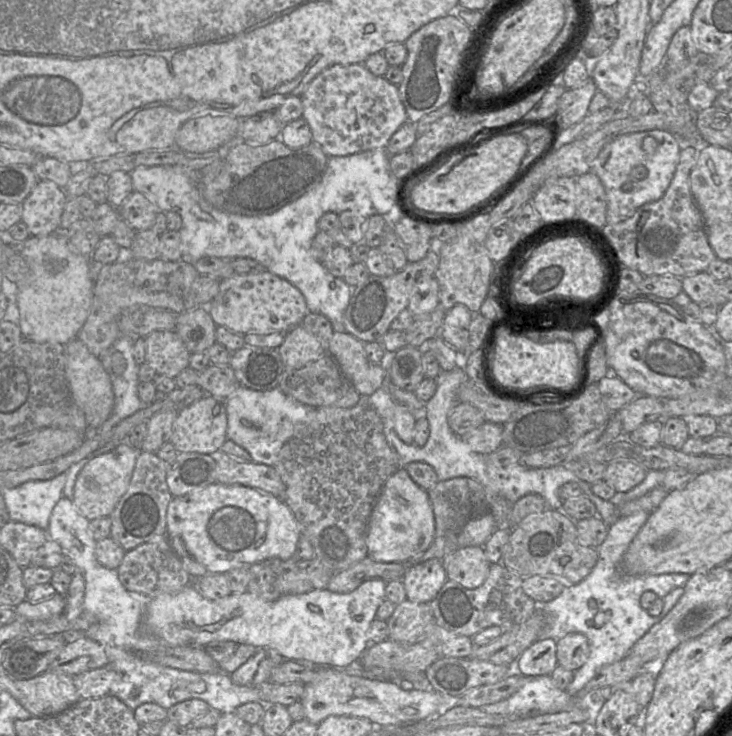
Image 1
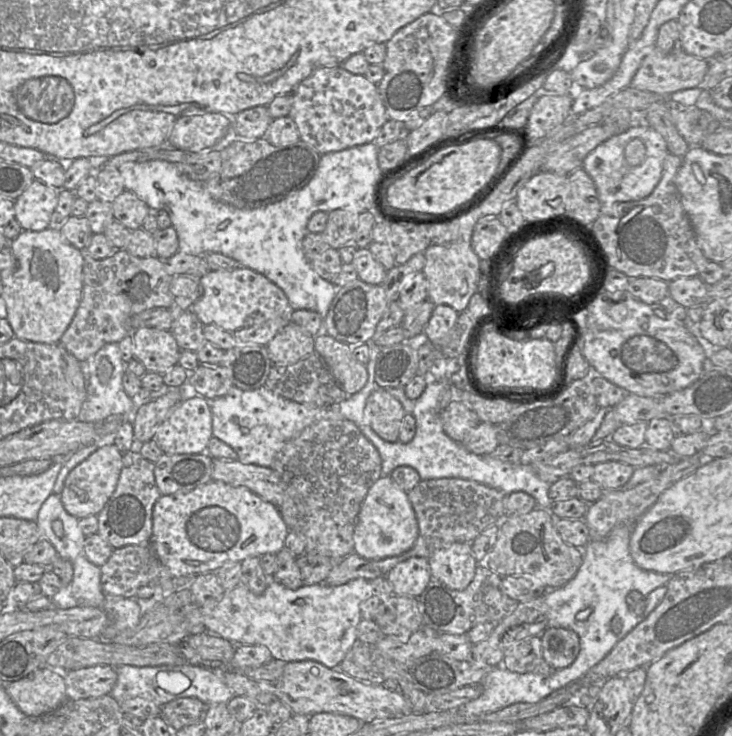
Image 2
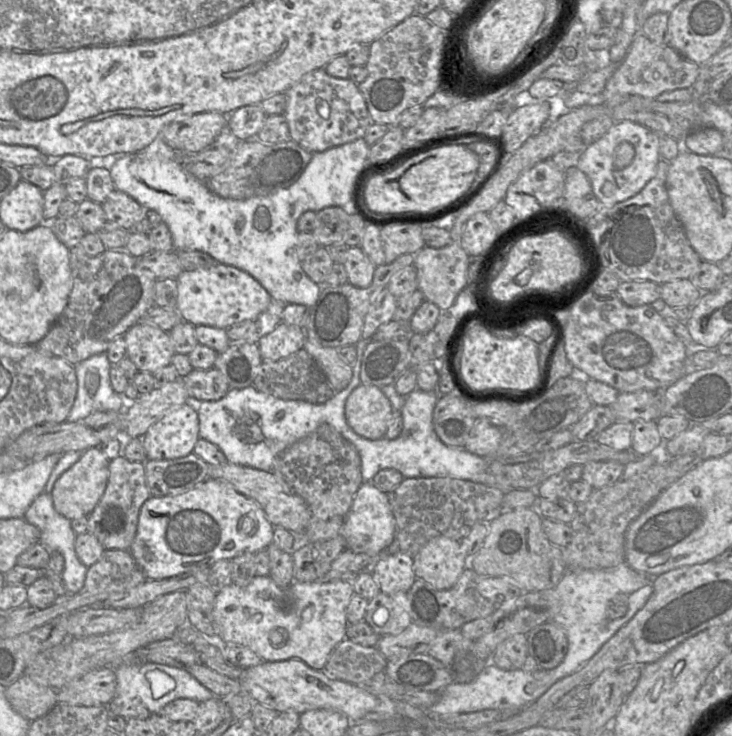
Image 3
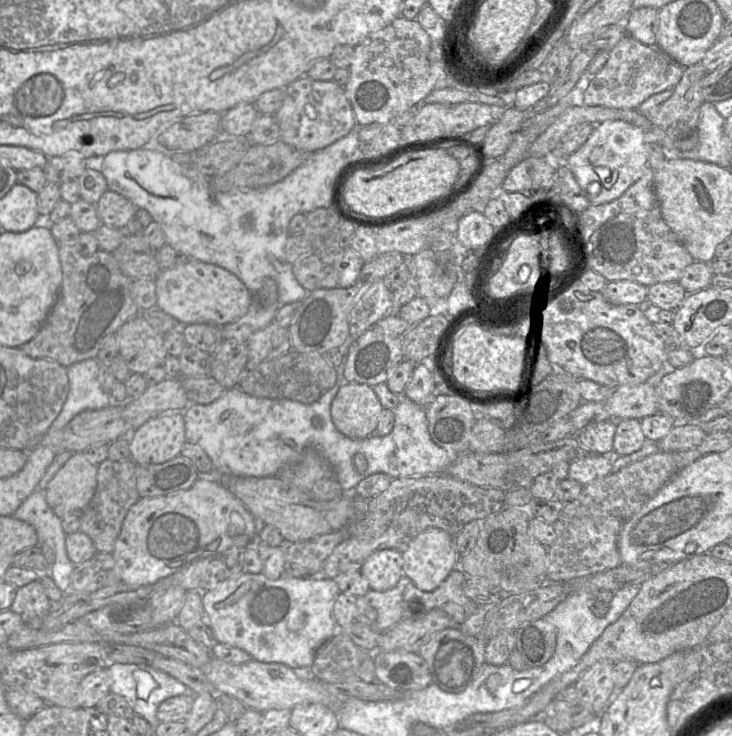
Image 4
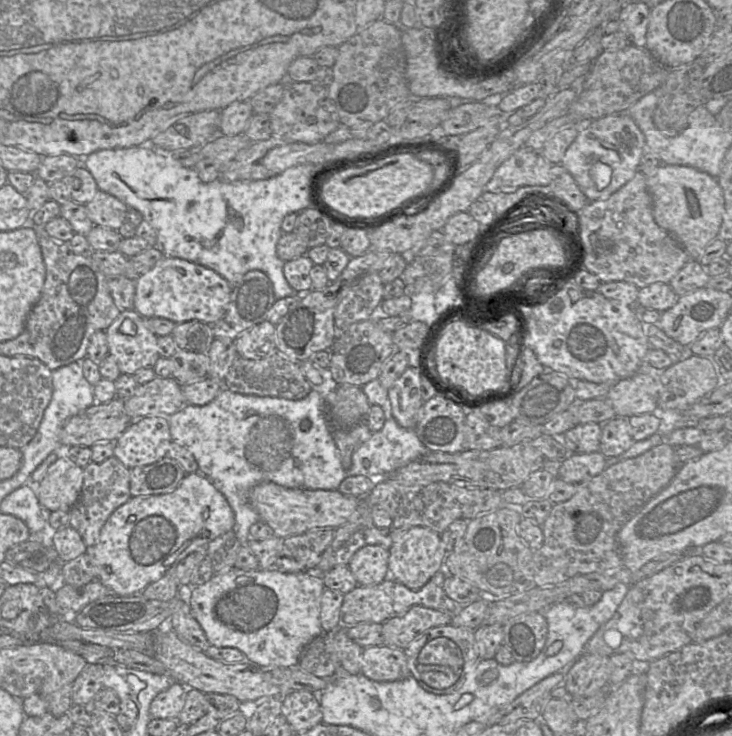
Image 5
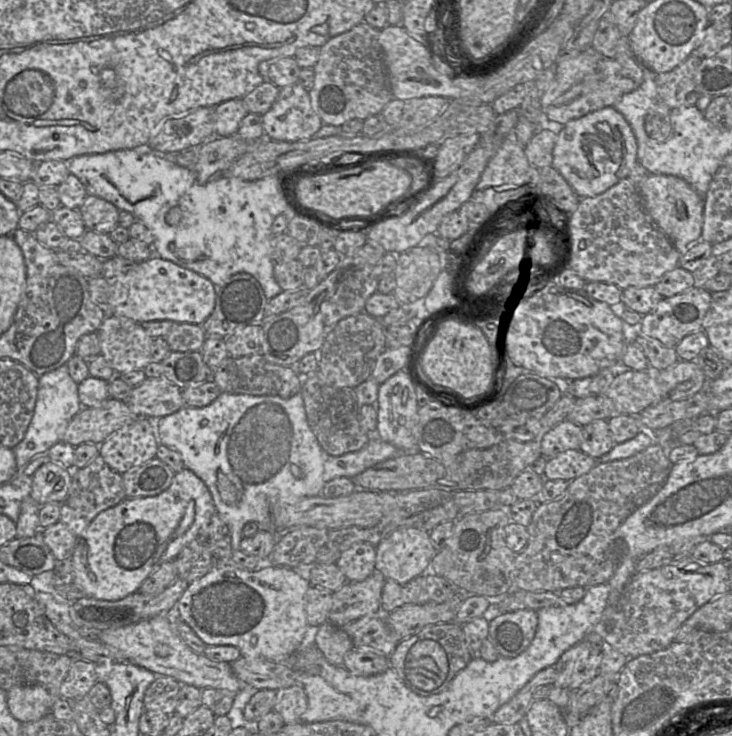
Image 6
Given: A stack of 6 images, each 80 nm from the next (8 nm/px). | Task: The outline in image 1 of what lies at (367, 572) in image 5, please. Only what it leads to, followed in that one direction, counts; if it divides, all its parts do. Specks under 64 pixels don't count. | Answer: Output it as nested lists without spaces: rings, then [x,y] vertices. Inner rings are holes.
[[[430,559],[411,567],[401,581],[409,600],[429,604],[447,580],[442,559]]]

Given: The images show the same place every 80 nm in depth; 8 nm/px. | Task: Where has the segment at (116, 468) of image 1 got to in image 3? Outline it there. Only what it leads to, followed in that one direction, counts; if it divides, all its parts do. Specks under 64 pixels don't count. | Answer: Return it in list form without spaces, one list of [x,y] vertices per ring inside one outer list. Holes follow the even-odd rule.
[[[99,447],[84,451],[79,460],[59,477],[53,487],[51,497],[55,510],[69,520],[88,516],[104,494],[109,465],[110,459]]]

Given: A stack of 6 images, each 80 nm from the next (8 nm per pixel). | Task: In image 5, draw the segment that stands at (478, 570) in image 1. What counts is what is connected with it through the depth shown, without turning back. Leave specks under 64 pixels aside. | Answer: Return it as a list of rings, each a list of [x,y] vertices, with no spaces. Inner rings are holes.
[[[422,526],[402,532],[389,547],[389,577],[412,590],[419,590],[439,571],[442,571],[446,552],[440,534]]]

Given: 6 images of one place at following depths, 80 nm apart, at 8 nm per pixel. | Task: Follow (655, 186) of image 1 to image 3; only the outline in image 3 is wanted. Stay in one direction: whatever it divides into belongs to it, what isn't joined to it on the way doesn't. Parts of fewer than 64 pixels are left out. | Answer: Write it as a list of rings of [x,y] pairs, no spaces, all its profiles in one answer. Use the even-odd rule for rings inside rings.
[[[622,121],[588,145],[576,157],[576,167],[588,177],[601,205],[610,207],[639,193],[656,175],[659,161],[658,134],[640,124]]]

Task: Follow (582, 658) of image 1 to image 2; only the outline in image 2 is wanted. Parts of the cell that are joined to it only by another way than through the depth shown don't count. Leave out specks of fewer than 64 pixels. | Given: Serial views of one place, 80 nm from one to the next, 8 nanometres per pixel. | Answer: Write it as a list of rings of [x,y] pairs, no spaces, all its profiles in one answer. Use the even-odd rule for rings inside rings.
[[[547,628],[541,635],[542,659],[554,669],[570,666],[580,651],[578,635],[564,628]]]

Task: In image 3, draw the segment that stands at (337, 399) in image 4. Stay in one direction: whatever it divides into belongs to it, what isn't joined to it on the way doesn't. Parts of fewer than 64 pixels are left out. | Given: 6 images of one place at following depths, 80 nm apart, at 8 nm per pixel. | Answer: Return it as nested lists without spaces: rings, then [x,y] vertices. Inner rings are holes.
[[[359,385],[345,403],[347,424],[357,435],[370,440],[384,438],[393,412],[381,388],[373,385]]]

